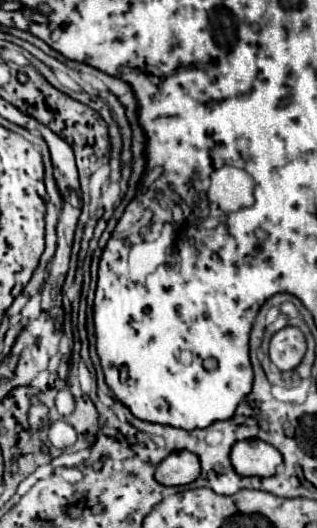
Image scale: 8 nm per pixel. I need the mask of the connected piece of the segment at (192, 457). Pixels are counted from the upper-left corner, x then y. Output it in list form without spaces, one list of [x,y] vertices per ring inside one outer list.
[[[178,450],[166,456],[158,468],[154,478],[164,486],[184,486],[198,478],[200,474],[200,460],[196,454],[188,450]]]

